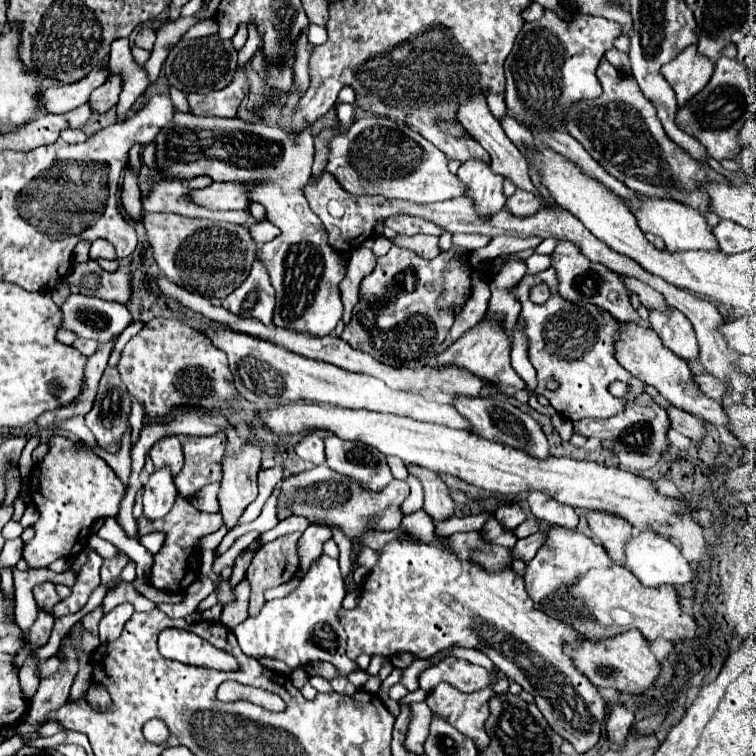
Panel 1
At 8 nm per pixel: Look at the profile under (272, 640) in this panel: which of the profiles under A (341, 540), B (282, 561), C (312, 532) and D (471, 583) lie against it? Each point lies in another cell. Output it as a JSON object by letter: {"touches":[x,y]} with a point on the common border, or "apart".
{"A":{"touches":[340,570]},"B":{"touches":[258,610]},"C":{"touches":[311,564]},"D":{"touches":[346,635]}}

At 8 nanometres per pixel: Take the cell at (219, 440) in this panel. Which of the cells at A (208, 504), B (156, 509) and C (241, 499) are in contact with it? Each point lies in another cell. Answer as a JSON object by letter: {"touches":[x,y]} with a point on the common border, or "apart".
{"A":{"touches":[203,486]},"B":{"touches":[176,485]},"C":{"touches":[220,467]}}

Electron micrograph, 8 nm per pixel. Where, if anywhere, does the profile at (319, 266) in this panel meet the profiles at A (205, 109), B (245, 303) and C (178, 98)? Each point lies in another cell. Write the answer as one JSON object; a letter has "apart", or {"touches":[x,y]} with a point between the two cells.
{"A":{"touches":[212,116]},"B":{"touches":[271,285]},"C":{"touches":[183,112]}}

